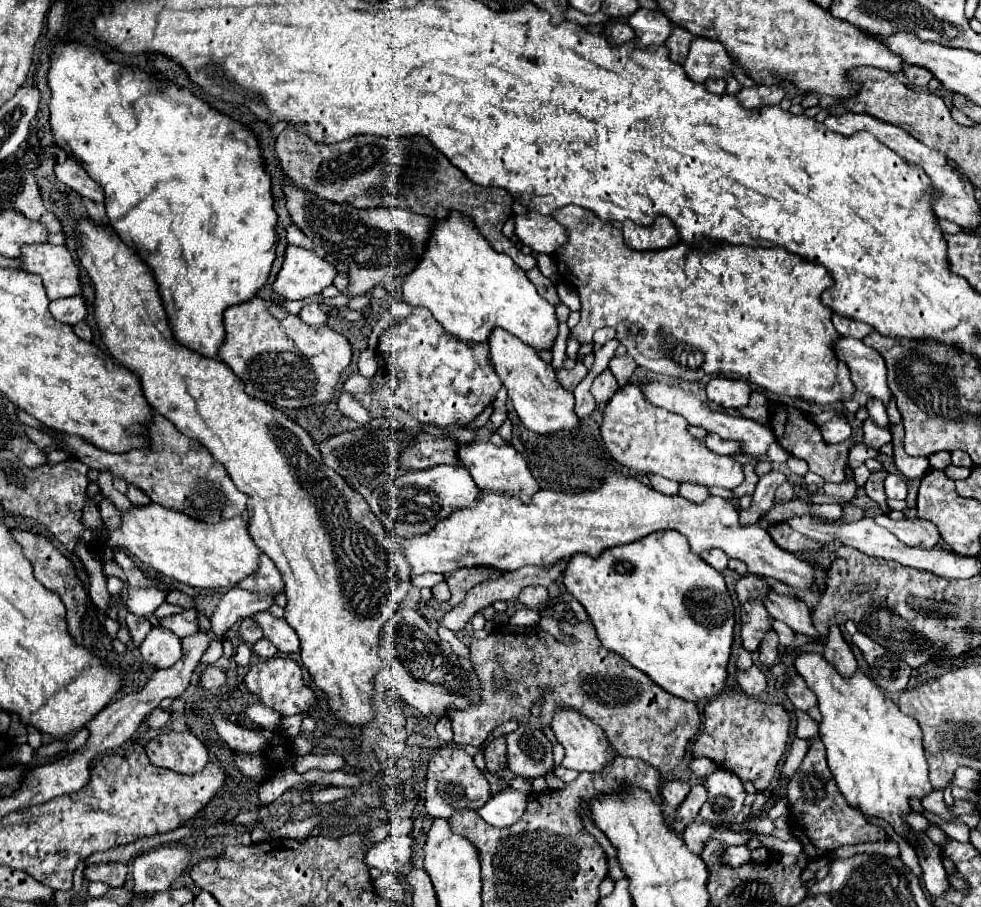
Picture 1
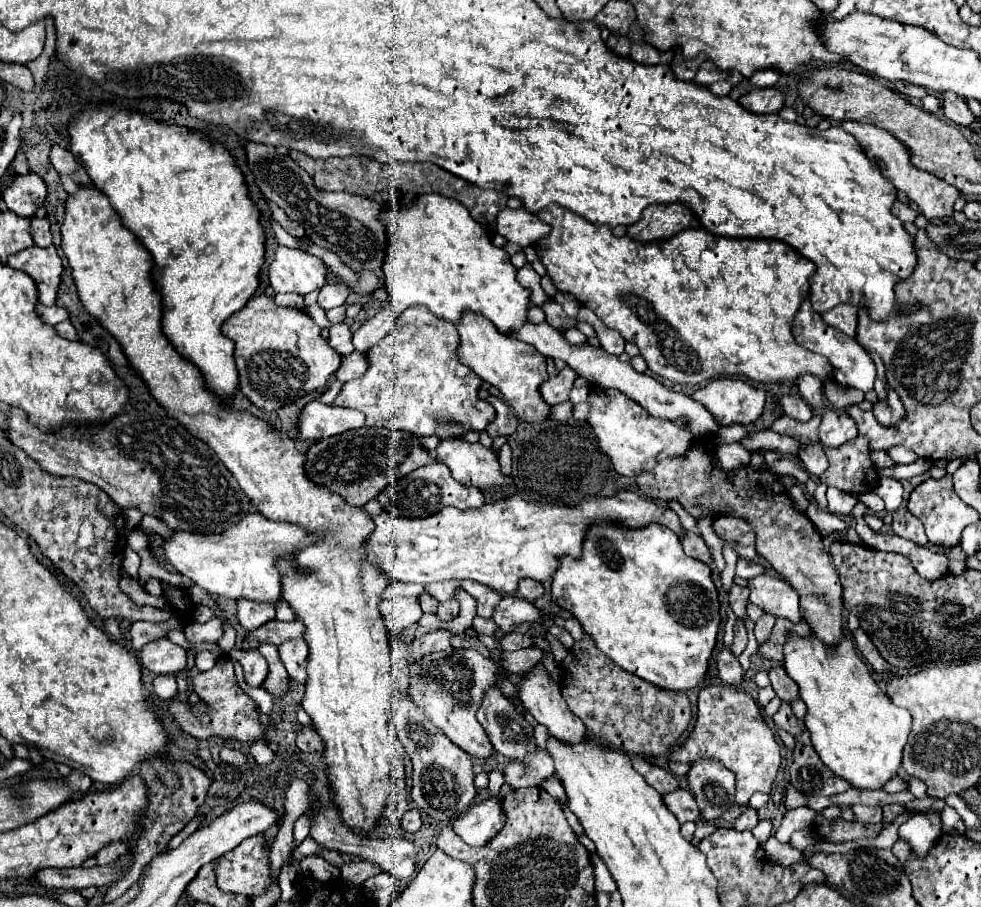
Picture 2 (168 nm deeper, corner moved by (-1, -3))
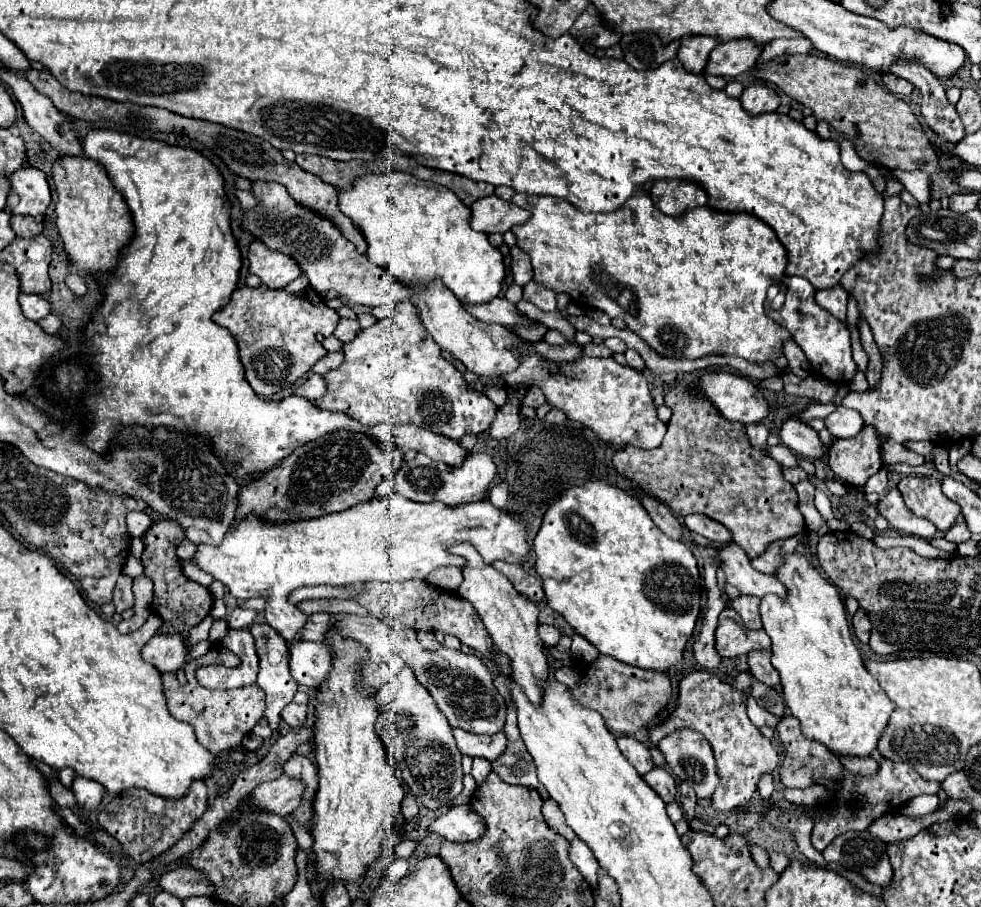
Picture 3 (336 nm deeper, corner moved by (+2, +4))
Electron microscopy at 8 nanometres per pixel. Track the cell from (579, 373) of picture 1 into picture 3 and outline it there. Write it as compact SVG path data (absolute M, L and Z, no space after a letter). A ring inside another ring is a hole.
M531 387L531 389L527 391L527 395L523 397L523 403L535 409L535 407L539 407L539 405L545 403L545 395L543 395L543 391L541 391L539 387Z

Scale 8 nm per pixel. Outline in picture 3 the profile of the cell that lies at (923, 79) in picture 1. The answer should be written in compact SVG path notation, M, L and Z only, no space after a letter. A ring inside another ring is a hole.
M885 73L885 75L883 75L883 85L885 85L891 93L903 95L903 97L909 97L911 91L913 91L913 83L909 83L909 81L905 81L905 79L899 79L899 77L895 77L893 73Z

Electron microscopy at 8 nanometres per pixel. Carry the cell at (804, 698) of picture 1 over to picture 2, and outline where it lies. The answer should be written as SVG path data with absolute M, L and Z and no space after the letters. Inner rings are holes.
M774 666L774 668L770 670L770 680L772 680L774 692L776 692L784 702L798 700L798 686L792 682L792 678L786 674L786 670L784 670L782 666Z

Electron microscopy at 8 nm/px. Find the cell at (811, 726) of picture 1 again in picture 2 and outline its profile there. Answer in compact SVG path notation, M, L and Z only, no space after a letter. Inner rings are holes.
M782 702L780 710L774 714L774 722L776 722L776 726L778 726L780 730L784 730L784 732L788 732L788 734L792 734L792 736L798 736L800 732L806 730L804 722L800 722L800 720L792 714L792 708L790 708L788 702Z

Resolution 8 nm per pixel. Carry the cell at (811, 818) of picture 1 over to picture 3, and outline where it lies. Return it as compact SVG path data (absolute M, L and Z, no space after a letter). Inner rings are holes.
M793 715L781 717L781 721L777 725L777 733L785 747L785 759L779 769L779 777L785 787L809 787L815 783L817 777L827 777L833 781L841 779L843 765L839 763L839 759L827 747L821 747L821 743L813 743L811 739L805 739L799 729L799 721Z

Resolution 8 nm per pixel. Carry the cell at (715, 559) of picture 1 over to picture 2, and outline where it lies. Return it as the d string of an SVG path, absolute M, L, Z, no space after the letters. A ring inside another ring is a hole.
M688 532L688 538L682 538L682 546L684 546L684 552L686 552L688 556L694 556L694 558L706 562L706 564L712 562L710 548L706 546L706 542L704 542L702 536Z

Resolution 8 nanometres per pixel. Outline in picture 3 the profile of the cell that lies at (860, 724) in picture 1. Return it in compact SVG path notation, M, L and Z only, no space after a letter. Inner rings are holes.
M785 553L775 577L787 587L789 595L785 599L777 595L761 597L759 611L763 629L771 637L771 665L779 671L785 705L789 707L791 715L799 719L801 731L807 739L823 743L835 755L869 755L873 749L877 749L877 741L895 705L863 665L861 653L851 639L847 613L837 587L825 581L821 573L799 553Z

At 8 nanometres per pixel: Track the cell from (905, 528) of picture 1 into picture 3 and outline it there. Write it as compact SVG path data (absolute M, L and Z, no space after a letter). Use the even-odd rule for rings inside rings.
M891 487L877 503L877 511L881 517L885 517L889 521L889 525L893 529L897 529L899 533L905 533L905 535L917 535L917 537L923 537L923 539L931 539L935 535L935 527L933 523L913 515L905 503L903 503L903 497L899 493L897 487Z

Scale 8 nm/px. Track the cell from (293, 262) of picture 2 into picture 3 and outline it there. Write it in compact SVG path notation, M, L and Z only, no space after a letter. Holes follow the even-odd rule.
M253 241L249 245L247 261L249 271L255 273L269 289L283 289L301 275L299 265L289 255L271 251L261 241Z

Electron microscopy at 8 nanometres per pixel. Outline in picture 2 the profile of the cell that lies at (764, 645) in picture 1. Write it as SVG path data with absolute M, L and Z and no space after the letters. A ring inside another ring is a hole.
M764 614L764 616L756 622L756 626L754 626L754 634L756 634L756 640L758 640L760 646L770 638L770 634L772 634L772 626L774 626L774 620L776 620L774 616Z

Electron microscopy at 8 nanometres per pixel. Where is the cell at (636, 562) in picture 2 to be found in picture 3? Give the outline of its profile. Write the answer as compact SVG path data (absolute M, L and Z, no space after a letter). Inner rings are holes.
M587 481L581 487L571 487L566 489L565 493L555 499L545 515L543 515L543 523L539 533L533 539L533 549L537 555L535 561L535 569L539 573L539 577L543 579L543 591L547 597L547 603L551 605L553 611L557 611L573 629L577 635L581 635L583 639L587 639L591 645L595 645L599 649L599 653L609 655L617 661L623 661L627 665L639 667L639 669L651 669L651 671L667 671L669 667L673 667L677 661L681 661L683 657L683 649L695 629L695 621L699 615L699 595L701 595L701 585L699 585L699 571L697 571L697 561L693 557L693 553L689 551L689 547L681 541L673 541L669 539L649 517L649 513L643 509L641 501L633 495L629 495L627 491L619 489L617 485L611 485L607 481Z

